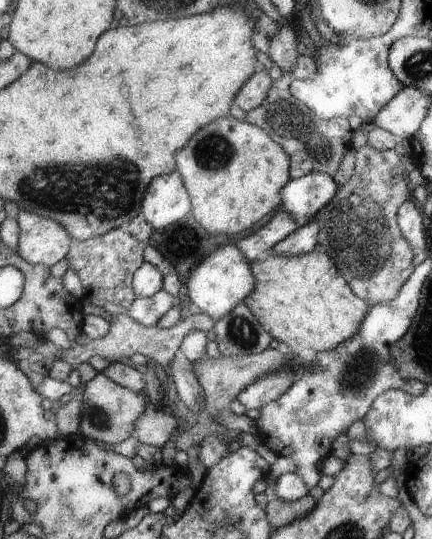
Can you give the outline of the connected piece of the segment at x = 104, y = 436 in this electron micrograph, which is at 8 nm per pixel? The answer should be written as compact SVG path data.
M98 372L94 379L81 388L84 391L84 407L82 407L82 417L78 425L79 435L111 446L133 436L134 421L137 421L138 417L151 407L149 397L144 392L136 393L136 391L117 385L103 372Z

